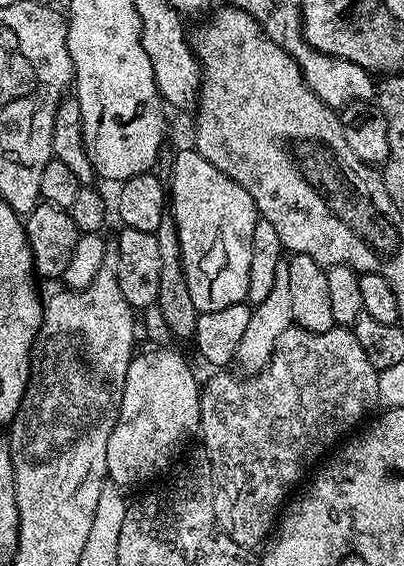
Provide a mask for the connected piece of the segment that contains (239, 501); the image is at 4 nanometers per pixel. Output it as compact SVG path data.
M299 326L290 327L282 338L278 338L276 351L266 367L241 377L230 373L220 370L212 374L216 376L203 381L198 440L204 443L204 452L208 455L206 463L214 481L212 497L216 524L220 531L234 538L238 546L252 550L255 544L263 545L269 539L293 491L291 488L300 479L305 479L304 471L316 459L319 461L341 437L351 433L357 427L355 424L372 407L377 407L380 374L374 366L370 366L370 362L366 362L366 353L362 346L358 346L355 331L344 326L333 326L325 332L307 332Z

